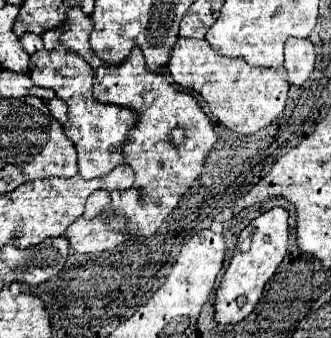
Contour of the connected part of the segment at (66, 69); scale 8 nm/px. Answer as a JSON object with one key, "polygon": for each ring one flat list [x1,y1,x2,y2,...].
{"polygon":[[53,49,53,51,37,51,31,55,29,75,35,85,53,87,57,97,61,97,69,105,69,121,63,125,67,137,75,143,79,155,79,171,83,179,93,179,109,173,117,165,125,165,123,145,127,139,127,131,135,125,137,113,129,107,105,105,93,97,93,67,81,59,75,51]]}

